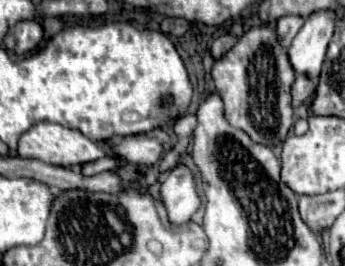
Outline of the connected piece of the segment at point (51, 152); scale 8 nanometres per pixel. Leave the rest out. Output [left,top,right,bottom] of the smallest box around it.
[18,122,104,166]

